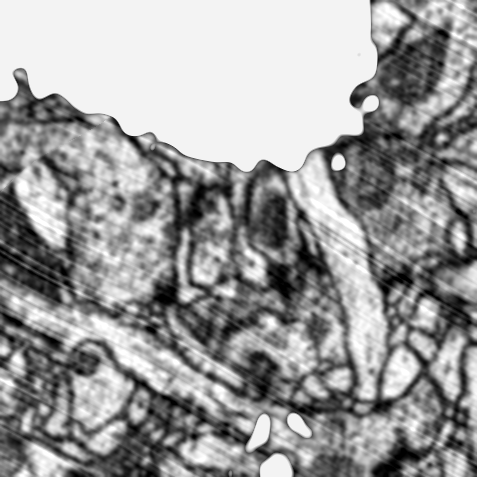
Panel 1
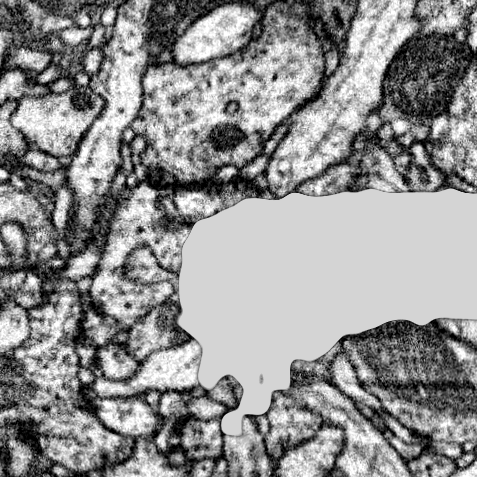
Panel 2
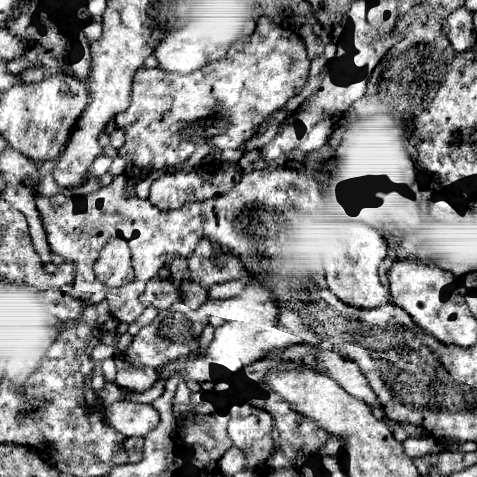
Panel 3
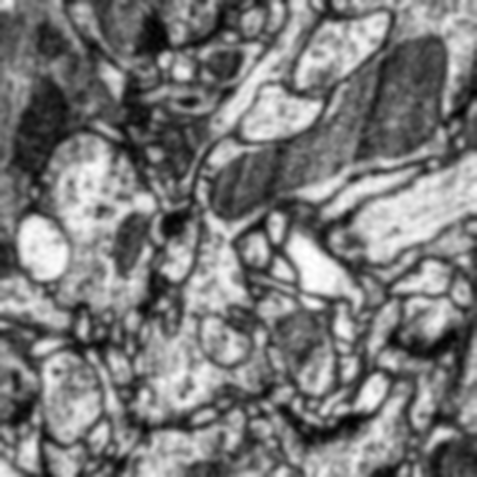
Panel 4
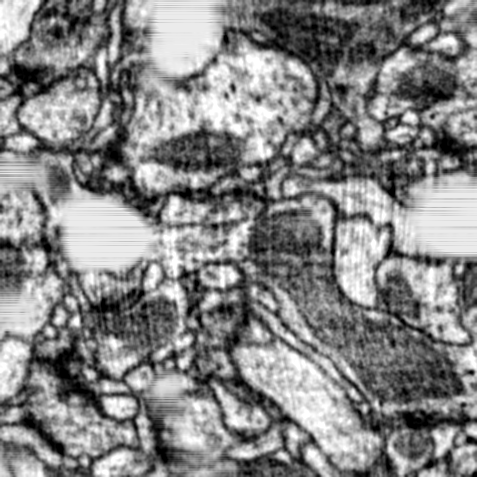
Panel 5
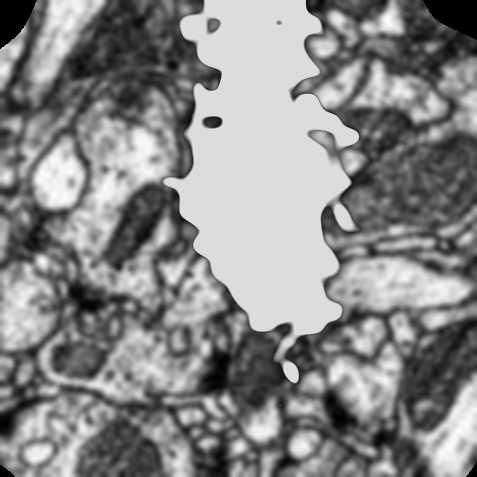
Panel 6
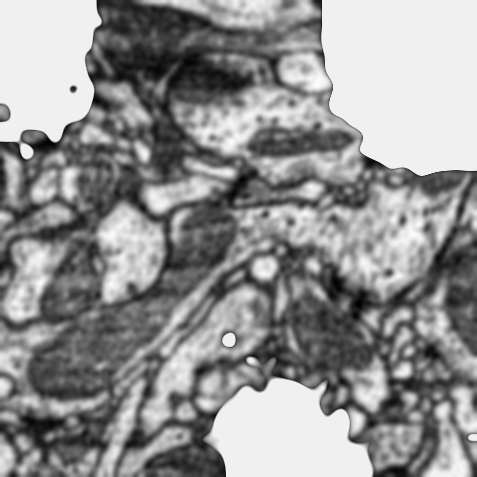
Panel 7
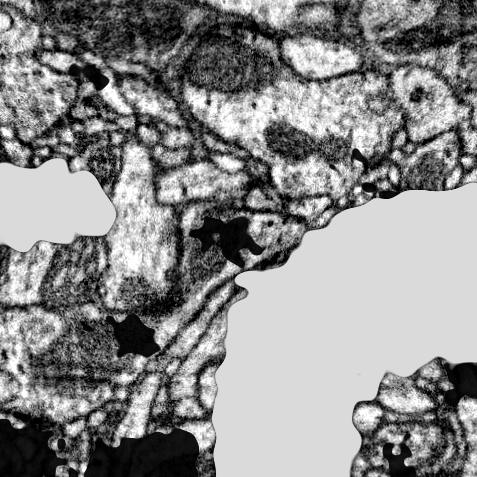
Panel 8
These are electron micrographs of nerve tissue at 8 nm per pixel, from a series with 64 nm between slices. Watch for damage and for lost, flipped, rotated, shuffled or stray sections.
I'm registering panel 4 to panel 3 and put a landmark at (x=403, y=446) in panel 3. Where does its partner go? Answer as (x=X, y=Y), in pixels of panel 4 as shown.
(x=471, y=142)

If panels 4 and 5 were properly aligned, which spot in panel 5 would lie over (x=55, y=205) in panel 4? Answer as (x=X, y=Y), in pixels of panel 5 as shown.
(x=242, y=53)

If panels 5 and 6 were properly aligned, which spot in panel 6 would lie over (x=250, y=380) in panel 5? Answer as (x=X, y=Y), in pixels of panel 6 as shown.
(x=350, y=318)

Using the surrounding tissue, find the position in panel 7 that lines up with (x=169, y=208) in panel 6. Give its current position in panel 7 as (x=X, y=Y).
(x=254, y=160)

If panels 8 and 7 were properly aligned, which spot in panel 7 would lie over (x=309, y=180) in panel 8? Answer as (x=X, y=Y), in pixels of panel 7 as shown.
(x=302, y=170)

